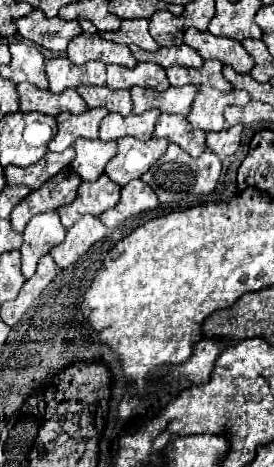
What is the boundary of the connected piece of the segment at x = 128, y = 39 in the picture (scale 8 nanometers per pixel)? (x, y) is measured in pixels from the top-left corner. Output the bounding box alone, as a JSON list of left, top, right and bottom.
[100,19,158,51]

